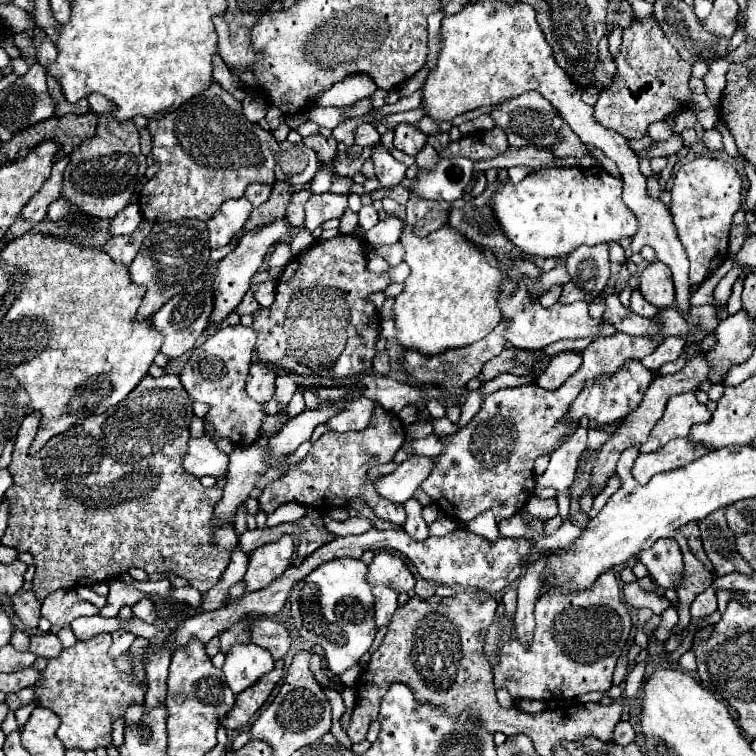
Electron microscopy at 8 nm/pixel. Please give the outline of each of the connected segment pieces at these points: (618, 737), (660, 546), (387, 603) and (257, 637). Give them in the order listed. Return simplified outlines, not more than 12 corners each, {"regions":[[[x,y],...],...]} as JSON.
{"regions":[[[619,722],[613,742],[625,746],[635,740],[635,730],[629,722]],[[661,538],[639,554],[661,588],[675,588],[683,570],[673,538]],[[375,586],[375,624],[389,626],[397,592]],[[271,618],[251,622],[251,640],[275,660],[291,646],[289,630]]]}

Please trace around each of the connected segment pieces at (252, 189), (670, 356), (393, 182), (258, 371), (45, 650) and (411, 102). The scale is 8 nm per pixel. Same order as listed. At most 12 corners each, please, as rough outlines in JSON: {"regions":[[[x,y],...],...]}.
{"regions":[[[251,184],[245,198],[253,208],[261,206],[271,194],[269,184]],[[669,336],[641,362],[657,370],[685,352],[685,336]],[[383,146],[375,148],[379,188],[393,188],[405,178],[407,166],[397,162]],[[255,362],[247,376],[247,394],[265,404],[273,398],[275,372]],[[55,634],[31,636],[29,652],[57,658],[61,642]],[[421,92],[401,96],[397,104],[385,104],[375,112],[375,122],[393,112],[407,112],[421,106]]]}

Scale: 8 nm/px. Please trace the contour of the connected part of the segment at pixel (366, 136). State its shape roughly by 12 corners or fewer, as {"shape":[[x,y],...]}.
{"shape":[[363,123],[354,131],[355,144],[373,146],[380,134],[371,123]]}

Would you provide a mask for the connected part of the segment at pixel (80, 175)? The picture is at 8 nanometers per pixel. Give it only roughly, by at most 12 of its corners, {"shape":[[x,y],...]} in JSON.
{"shape":[[89,94],[97,132],[69,156],[61,196],[111,220],[145,178],[139,130]]}

